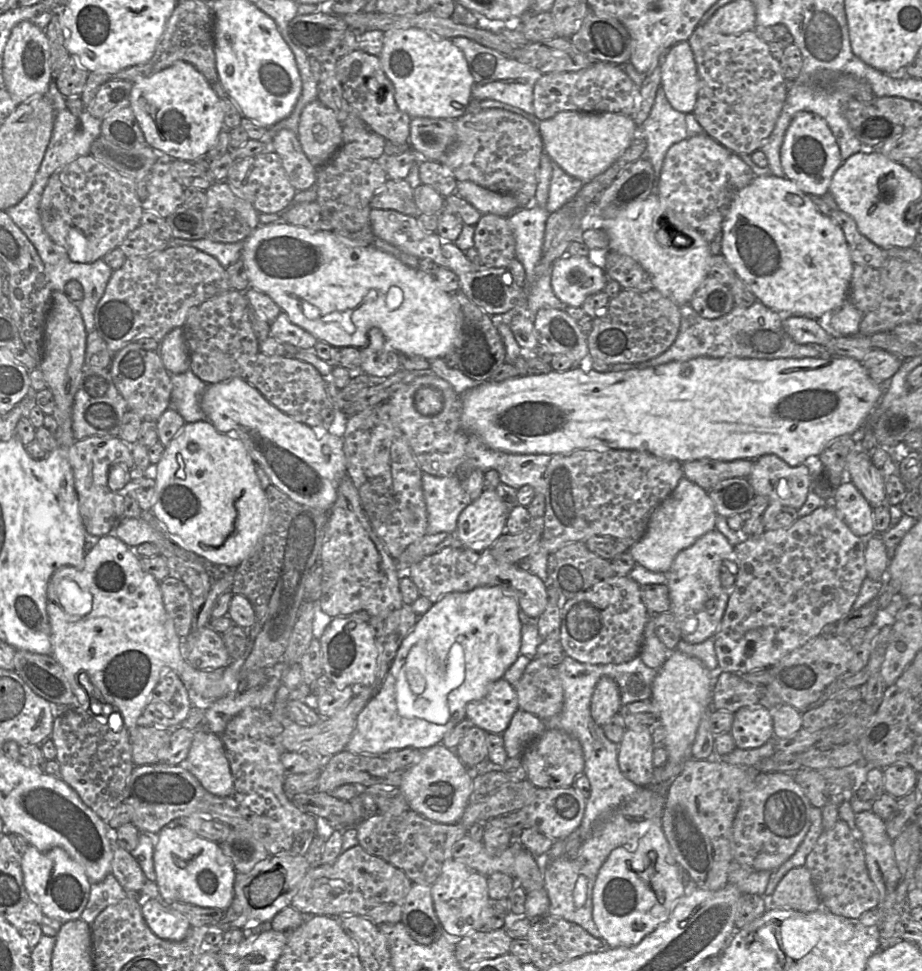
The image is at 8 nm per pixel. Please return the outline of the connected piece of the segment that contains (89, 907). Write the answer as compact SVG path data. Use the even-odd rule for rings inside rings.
M110 873L103 881L91 883L89 899L80 919L91 925L107 906L116 904L128 896L128 893Z

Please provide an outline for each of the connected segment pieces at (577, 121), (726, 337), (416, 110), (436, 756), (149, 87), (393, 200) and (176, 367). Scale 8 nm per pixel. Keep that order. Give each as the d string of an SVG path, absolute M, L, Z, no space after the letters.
M563 111L541 121L539 132L545 154L567 174L588 183L606 171L625 152L639 135L639 128L629 115Z
M759 301L749 307L735 306L728 314L717 319L700 317L687 304L679 307L680 330L674 343L662 354L641 363L617 363L610 365L611 372L645 369L669 362L688 361L697 357L710 358L752 358L752 359L779 359L779 358L818 358L821 345L798 344L784 331L782 326L783 315L773 311Z
M422 29L384 32L379 56L385 75L394 86L395 101L401 111L413 117L455 120L466 113L473 99L473 76L462 51L451 39Z
M436 744L422 751L419 760L406 769L399 788L412 811L436 823L456 824L473 791L473 773L454 750Z
M186 61L175 62L134 82L130 107L146 143L169 159L195 160L211 149L223 129L224 113L219 98L205 77Z
M387 179L374 194L370 206L372 209L394 210L418 217L422 213L415 203L414 190L405 180Z
M183 327L171 330L160 342L158 351L170 374L179 374L190 369L190 355Z

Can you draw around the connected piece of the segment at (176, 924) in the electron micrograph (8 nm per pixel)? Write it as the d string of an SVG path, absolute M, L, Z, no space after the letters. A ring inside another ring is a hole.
M144 899L141 912L150 930L164 940L181 941L192 927L183 914L154 899Z

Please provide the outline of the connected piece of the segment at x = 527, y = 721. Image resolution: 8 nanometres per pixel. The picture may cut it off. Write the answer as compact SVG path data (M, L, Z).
M517 710L509 726L502 733L508 758L520 757L524 749L540 736L546 727L539 717L523 710Z

